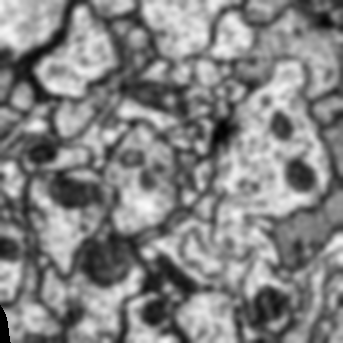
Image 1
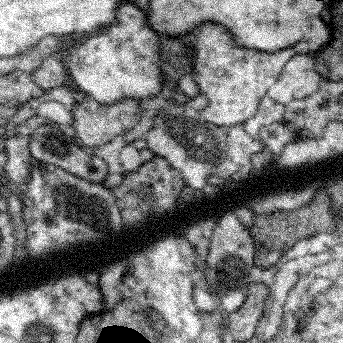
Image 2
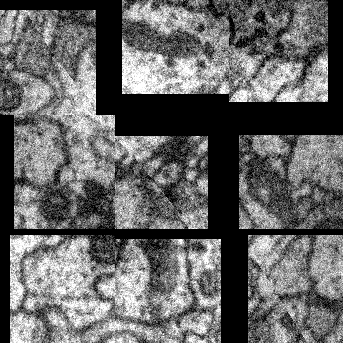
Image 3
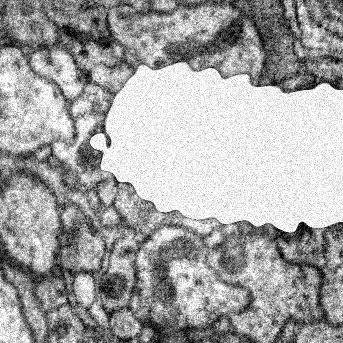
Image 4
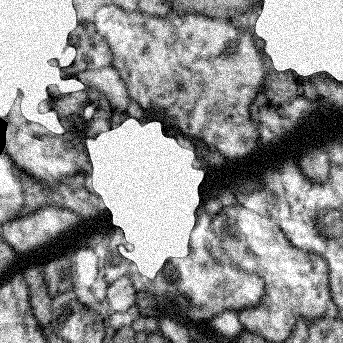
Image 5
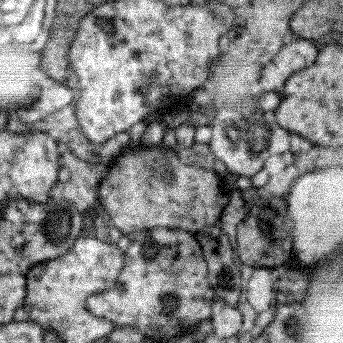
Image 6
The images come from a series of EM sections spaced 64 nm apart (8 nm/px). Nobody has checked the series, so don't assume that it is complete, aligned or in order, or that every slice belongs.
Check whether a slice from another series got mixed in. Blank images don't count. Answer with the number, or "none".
none

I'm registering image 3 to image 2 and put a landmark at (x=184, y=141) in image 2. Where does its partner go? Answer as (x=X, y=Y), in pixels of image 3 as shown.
(x=272, y=206)

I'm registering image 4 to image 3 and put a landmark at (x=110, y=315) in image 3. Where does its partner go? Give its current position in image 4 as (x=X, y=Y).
(x=231, y=325)

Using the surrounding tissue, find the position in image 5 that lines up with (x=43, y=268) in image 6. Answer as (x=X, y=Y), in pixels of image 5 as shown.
(x=309, y=258)

